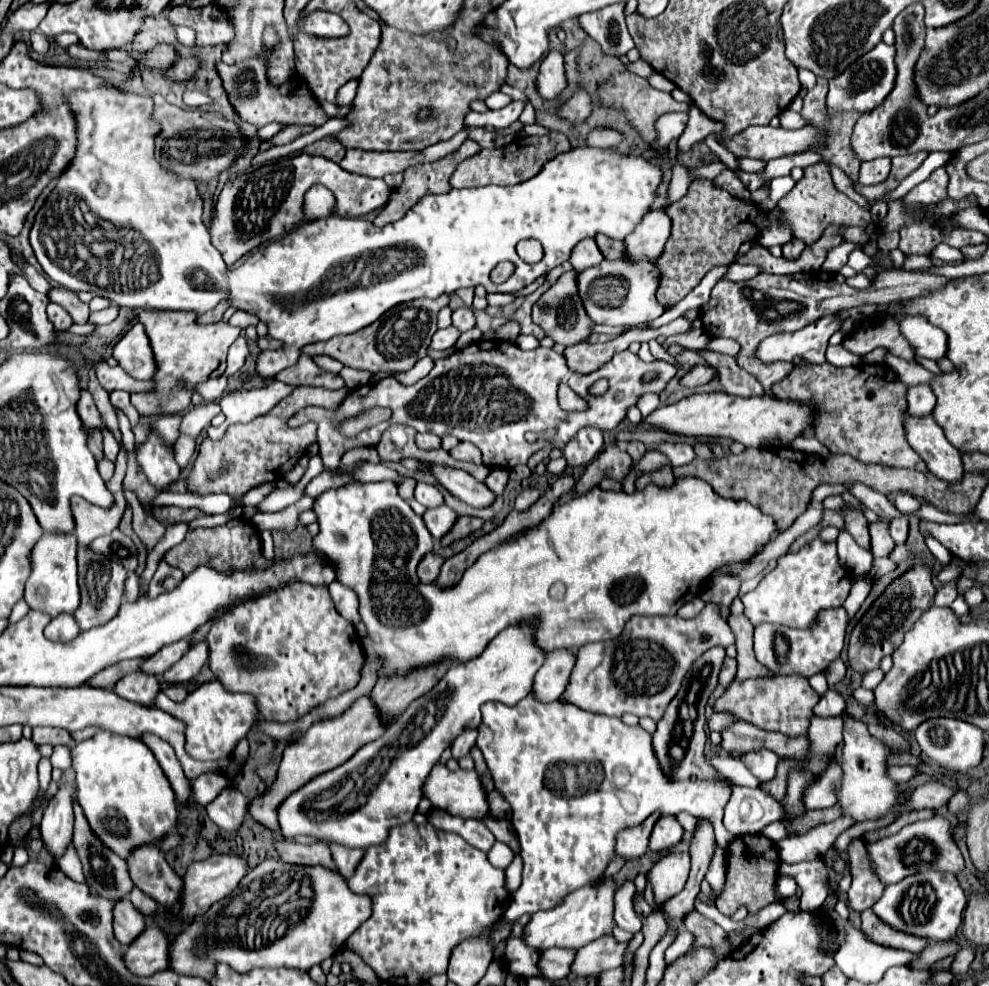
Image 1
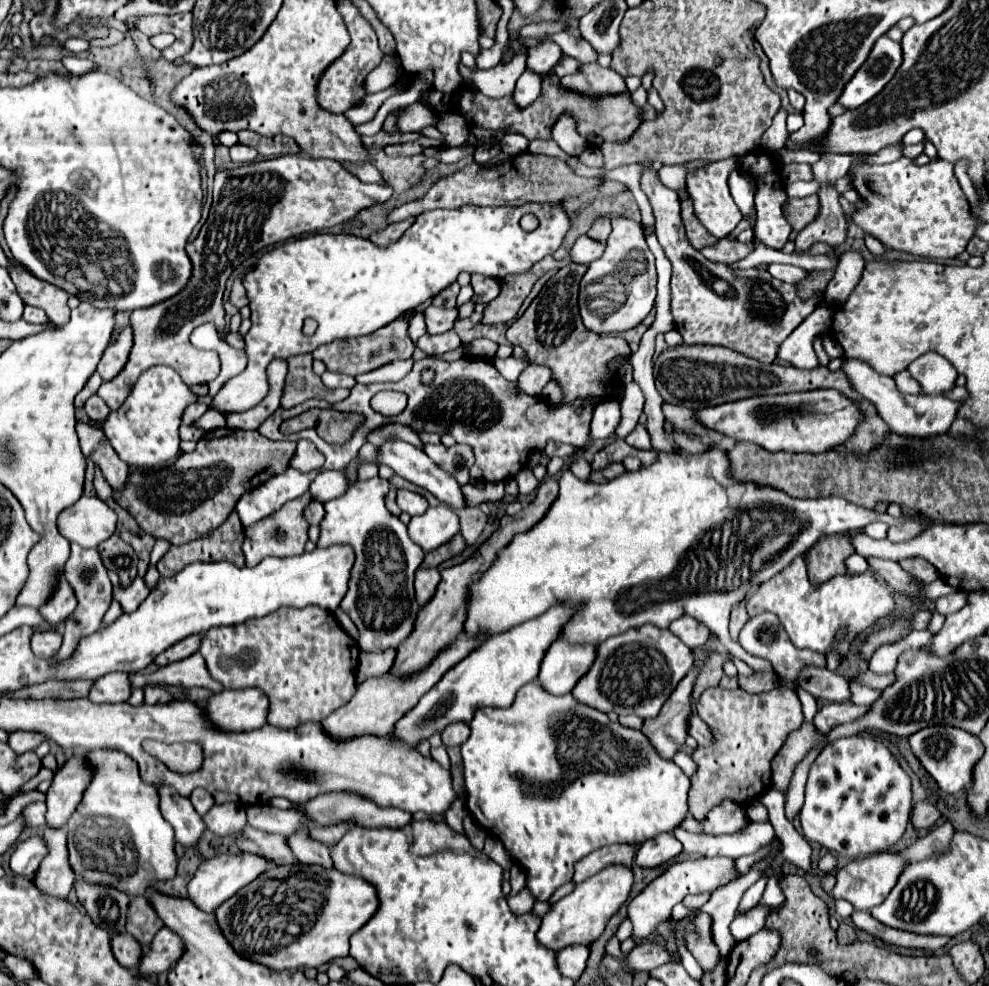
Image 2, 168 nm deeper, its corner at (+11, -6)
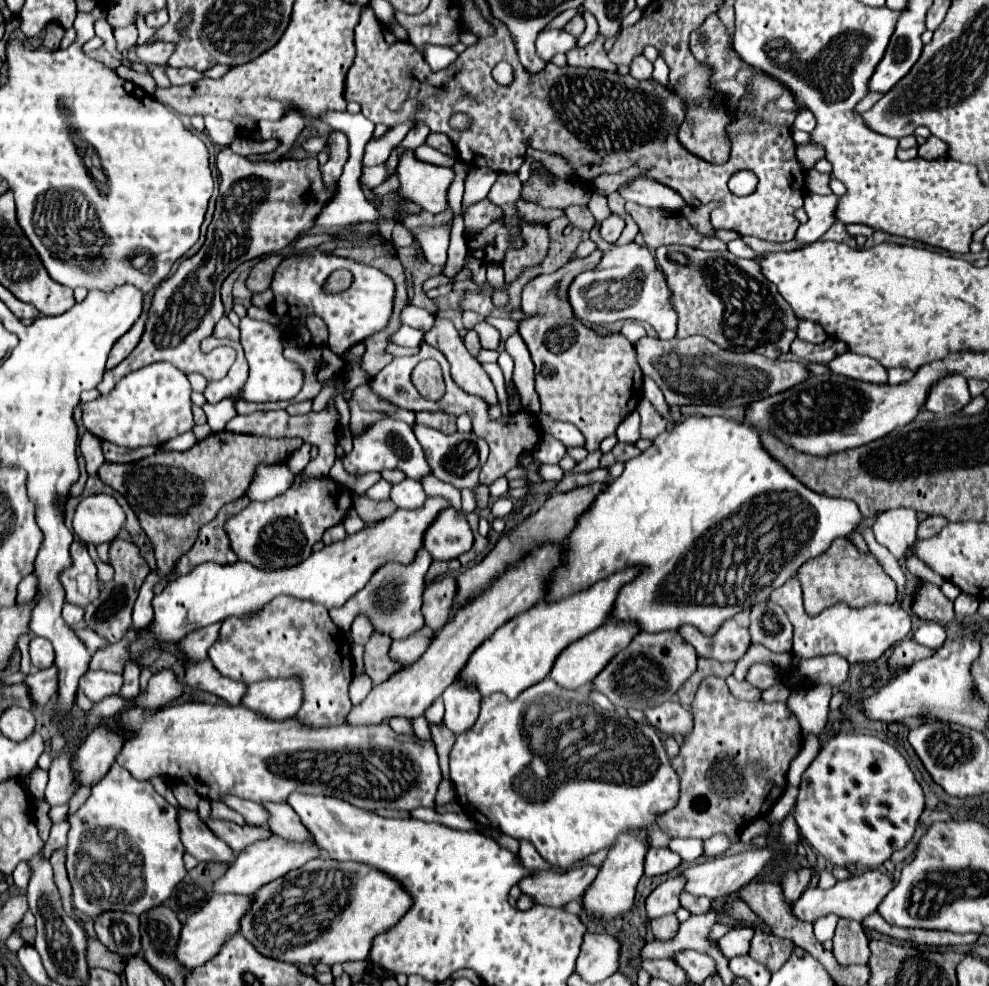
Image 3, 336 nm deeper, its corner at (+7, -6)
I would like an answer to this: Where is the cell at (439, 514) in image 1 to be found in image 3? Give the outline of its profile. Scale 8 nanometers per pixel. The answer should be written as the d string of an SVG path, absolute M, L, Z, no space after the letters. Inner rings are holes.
M469 489L461 491L461 509L443 510L435 524L425 532L425 548L431 552L433 560L447 562L473 548L473 532L466 514L476 509L475 495Z

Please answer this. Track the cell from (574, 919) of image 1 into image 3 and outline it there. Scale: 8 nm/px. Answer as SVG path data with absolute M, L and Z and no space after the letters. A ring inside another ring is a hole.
M641 828L635 834L631 832L621 832L615 840L615 844L611 846L603 866L599 868L599 874L595 878L595 882L587 888L585 896L581 898L583 906L591 912L597 914L601 918L615 918L617 914L627 912L633 906L633 898L635 898L635 888L639 878L643 876L643 860L647 850L651 848L649 842L649 828Z

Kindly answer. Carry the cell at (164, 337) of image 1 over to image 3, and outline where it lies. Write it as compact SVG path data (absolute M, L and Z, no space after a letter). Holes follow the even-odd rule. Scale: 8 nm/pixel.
M227 146L217 154L215 164L221 172L221 184L213 222L207 230L207 240L195 256L183 260L177 272L159 286L141 342L117 368L105 370L103 380L97 384L101 394L109 392L129 372L153 362L169 362L185 374L199 372L209 382L227 376L227 370L235 360L235 350L231 346L219 346L211 354L203 354L199 350L201 340L211 336L215 324L225 316L219 296L223 280L239 264L287 248L301 232L313 226L319 212L335 196L335 192L325 190L315 156L303 160L251 164L247 158L237 156Z

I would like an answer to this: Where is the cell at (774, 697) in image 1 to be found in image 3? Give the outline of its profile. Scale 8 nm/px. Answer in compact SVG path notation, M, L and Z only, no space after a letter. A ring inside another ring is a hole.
M709 676L699 684L695 700L691 704L693 730L685 736L679 754L671 758L671 764L679 776L679 800L675 808L659 814L657 826L669 834L669 838L699 838L707 840L715 834L725 834L731 844L737 844L741 830L757 818L767 816L775 800L785 792L787 772L791 760L799 754L803 746L801 728L797 718L789 712L785 702L767 704L737 700L723 678Z

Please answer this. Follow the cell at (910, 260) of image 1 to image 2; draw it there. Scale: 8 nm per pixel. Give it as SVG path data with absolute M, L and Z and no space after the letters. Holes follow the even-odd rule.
M865 236L865 246L869 248L869 252L873 254L873 256L879 256L879 258L883 258L885 256L885 252L887 252L887 248L877 240L877 238L873 238L873 236Z

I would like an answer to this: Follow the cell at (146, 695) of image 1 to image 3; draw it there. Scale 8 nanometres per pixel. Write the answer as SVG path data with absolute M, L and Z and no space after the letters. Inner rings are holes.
M87 670L85 676L79 680L81 692L93 700L99 702L107 696L113 696L119 692L123 684L123 676L121 674L113 674L113 672L95 672L95 670Z

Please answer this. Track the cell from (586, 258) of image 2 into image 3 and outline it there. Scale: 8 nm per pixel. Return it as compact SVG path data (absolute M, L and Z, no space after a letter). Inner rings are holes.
M611 214L609 218L605 218L601 222L601 236L603 236L605 242L611 242L613 244L621 236L623 228L625 228L625 220L619 214Z

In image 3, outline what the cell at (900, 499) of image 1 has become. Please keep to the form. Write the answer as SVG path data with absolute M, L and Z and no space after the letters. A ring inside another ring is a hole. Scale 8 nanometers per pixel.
M895 508L881 512L873 524L875 538L897 560L903 560L909 546L917 542L917 512L909 508Z

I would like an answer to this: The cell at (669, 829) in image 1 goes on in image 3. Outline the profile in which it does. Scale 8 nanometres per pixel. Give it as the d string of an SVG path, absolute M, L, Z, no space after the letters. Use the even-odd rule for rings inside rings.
M651 848L645 856L645 874L647 876L661 876L679 866L681 858L671 852L669 848Z

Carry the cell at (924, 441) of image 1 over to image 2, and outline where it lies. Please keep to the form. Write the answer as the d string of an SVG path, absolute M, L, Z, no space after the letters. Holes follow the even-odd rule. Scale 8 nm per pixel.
M845 360L843 372L849 376L853 388L877 408L879 416L887 422L889 430L895 432L895 434L899 434L899 436L907 436L907 438L933 438L937 434L947 432L949 426L955 420L959 404L953 402L953 400L949 400L949 398L943 398L943 396L907 396L907 394L901 394L897 390L897 386L895 386L893 378L875 372L869 364L859 362L859 360Z

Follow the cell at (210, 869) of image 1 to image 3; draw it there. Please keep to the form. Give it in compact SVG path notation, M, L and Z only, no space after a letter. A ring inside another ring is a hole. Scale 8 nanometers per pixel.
M271 834L267 840L259 840L247 848L243 848L243 852L239 852L235 864L225 872L225 876L221 880L215 882L213 890L215 892L231 892L231 894L255 894L263 884L283 878L287 872L305 866L309 860L313 860L317 856L321 856L321 850L317 844L289 842L277 834Z

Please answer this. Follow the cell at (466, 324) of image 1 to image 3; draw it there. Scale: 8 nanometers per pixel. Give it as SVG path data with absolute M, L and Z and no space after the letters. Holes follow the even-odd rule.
M407 304L401 312L401 324L407 324L411 328L417 328L417 330L431 330L433 326L433 320L435 316L429 312L429 310L423 310L423 308L415 308L411 304Z

